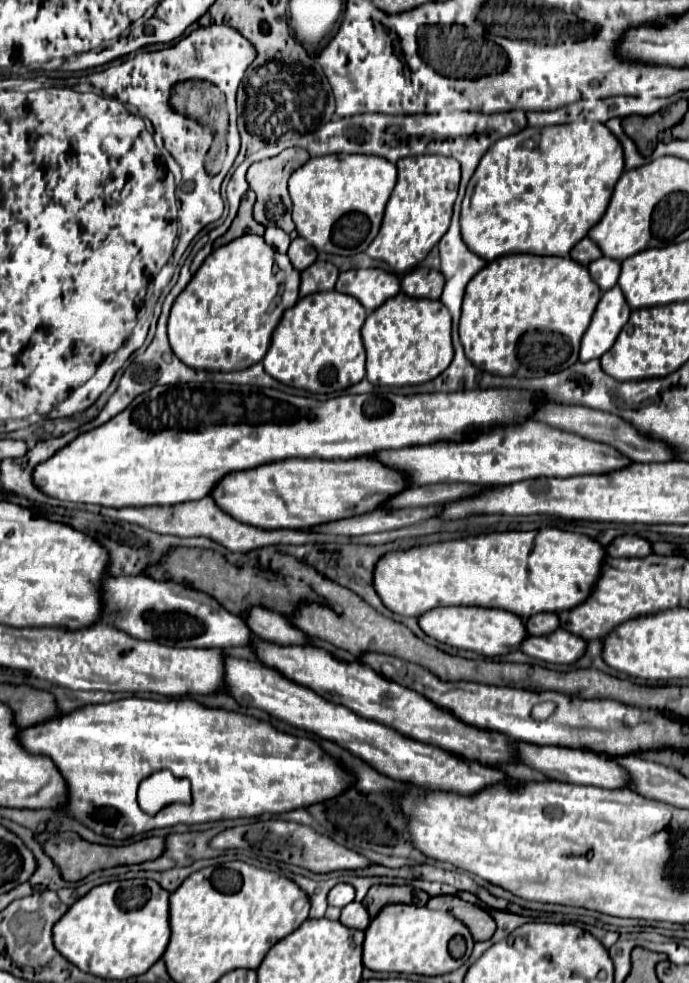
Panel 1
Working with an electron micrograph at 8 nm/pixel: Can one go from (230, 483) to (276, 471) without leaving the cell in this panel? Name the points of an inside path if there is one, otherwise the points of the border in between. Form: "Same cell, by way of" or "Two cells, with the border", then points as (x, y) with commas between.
Same cell, by way of (242, 481)

